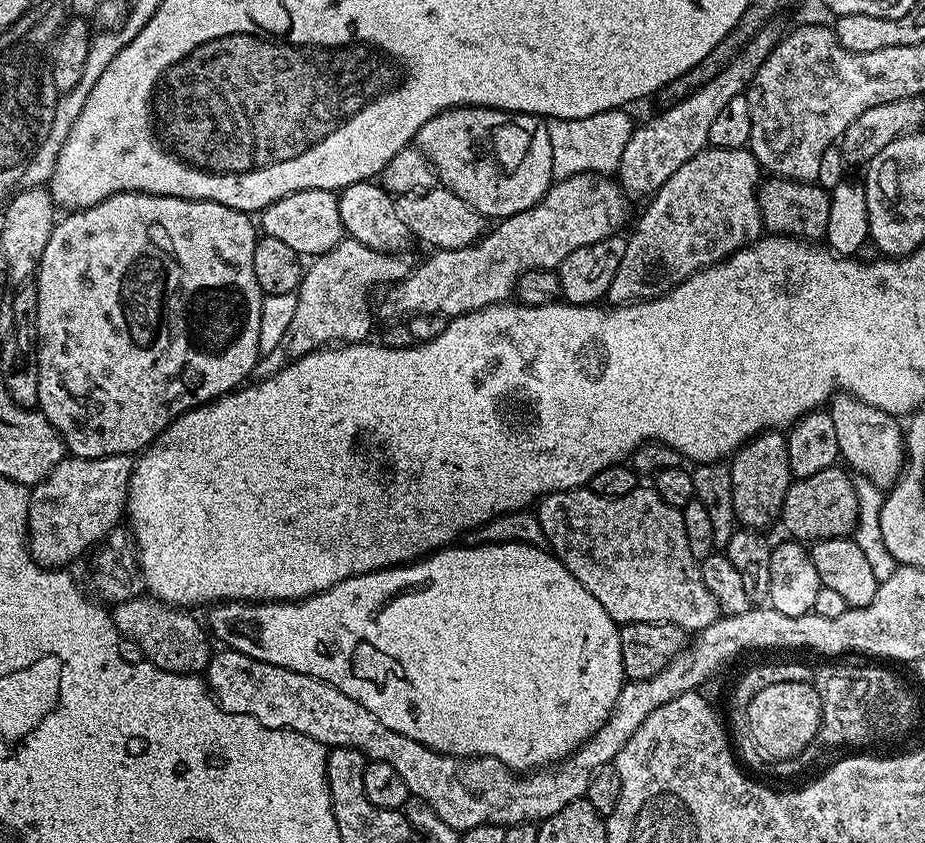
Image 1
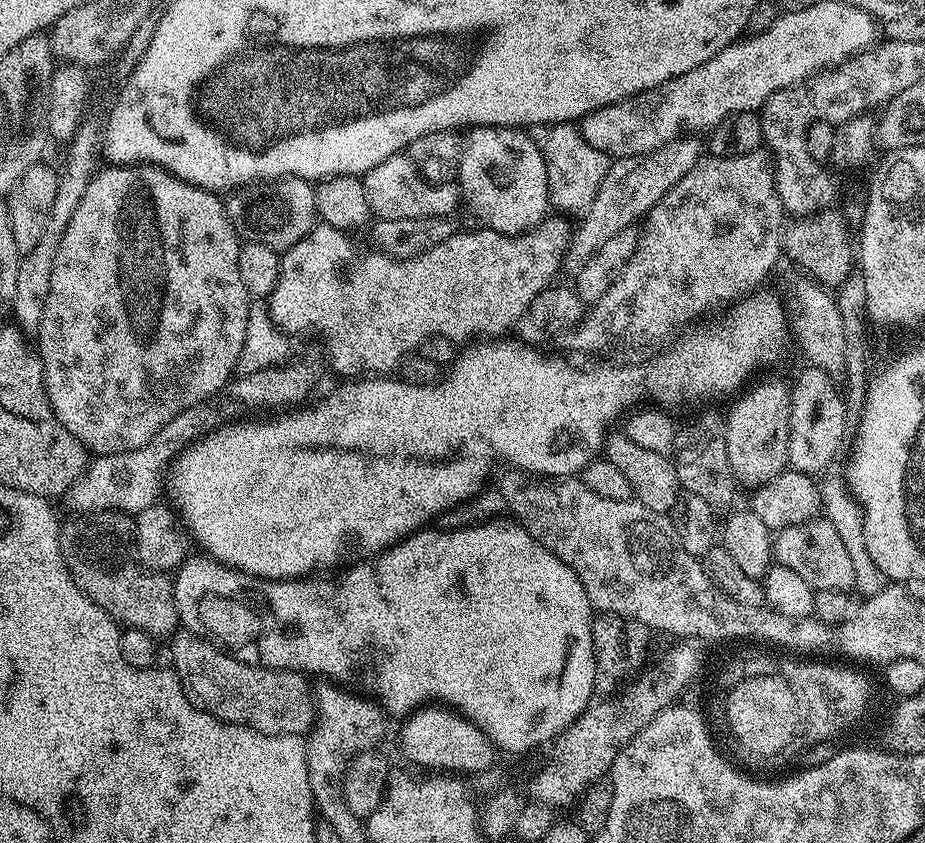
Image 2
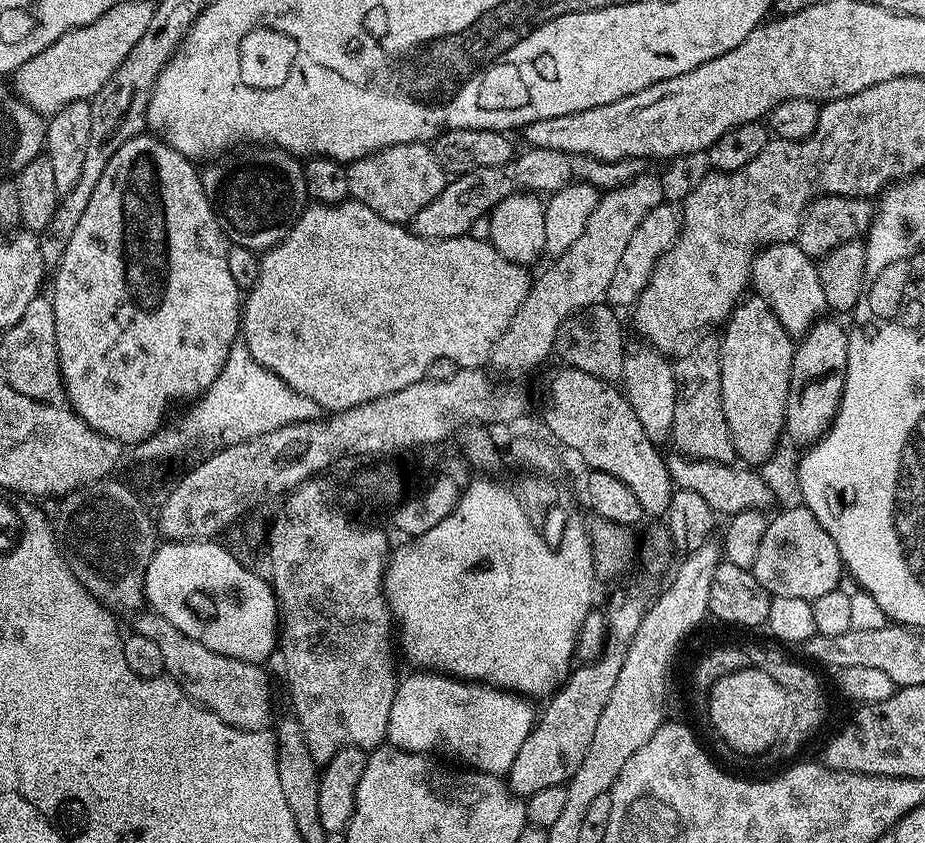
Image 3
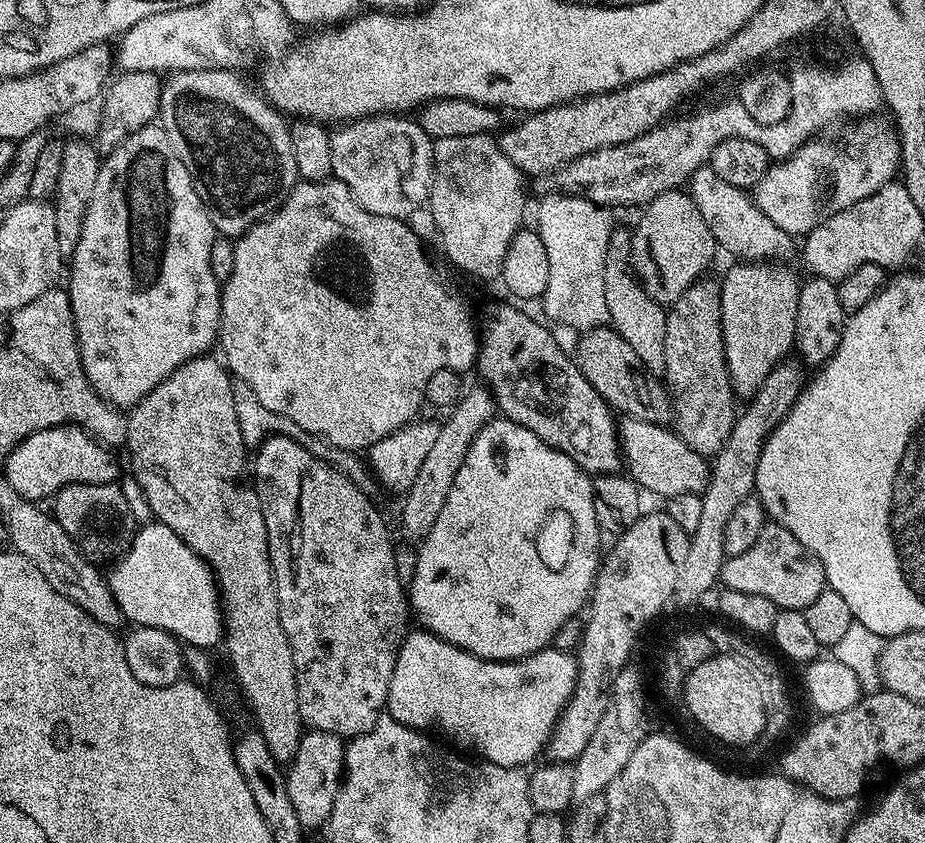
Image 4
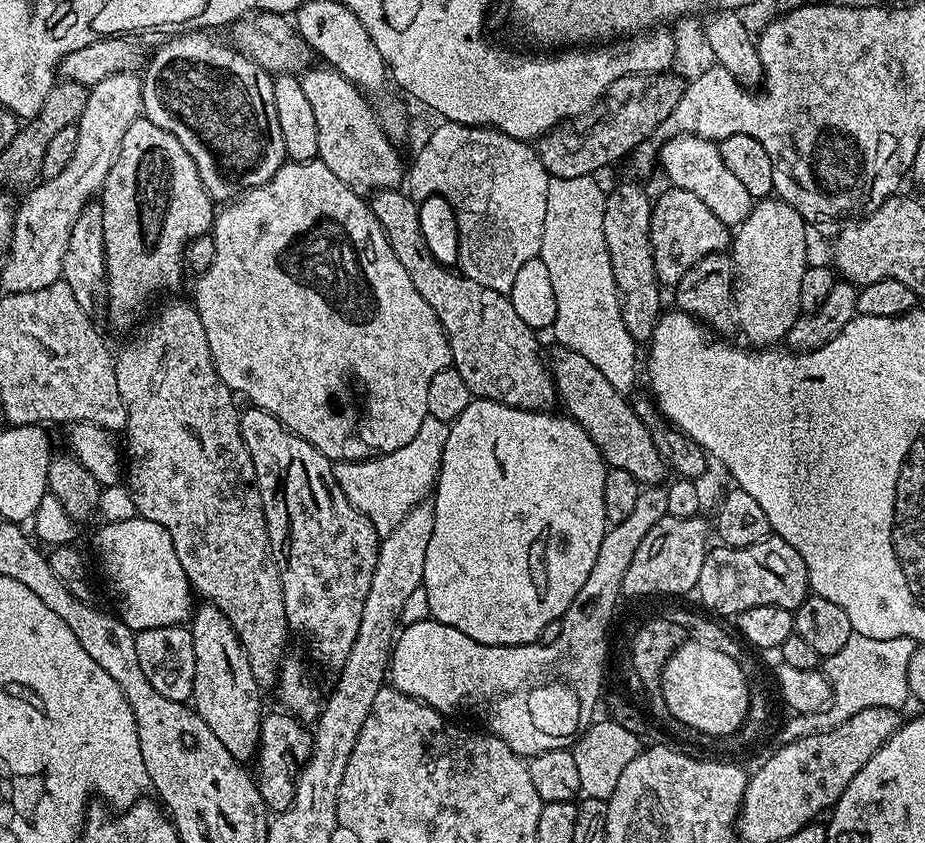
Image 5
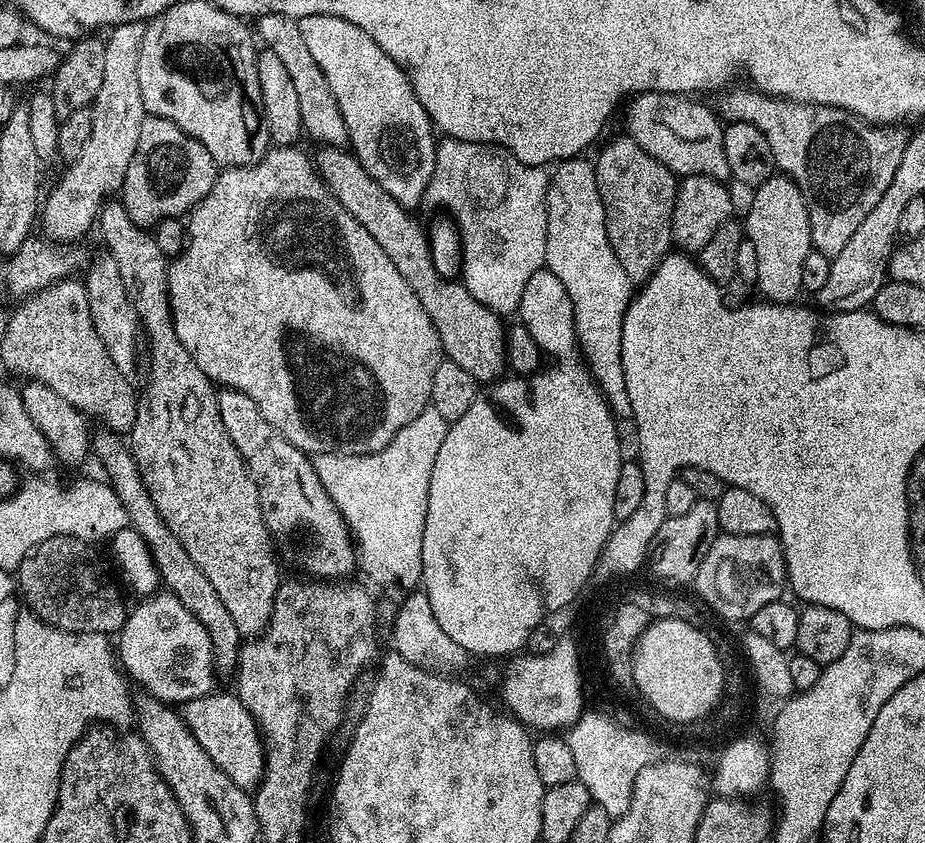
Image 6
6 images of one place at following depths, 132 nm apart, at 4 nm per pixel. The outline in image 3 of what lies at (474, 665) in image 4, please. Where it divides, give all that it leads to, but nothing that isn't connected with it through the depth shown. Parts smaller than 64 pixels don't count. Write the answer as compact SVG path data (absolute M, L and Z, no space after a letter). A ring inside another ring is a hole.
M416 670L399 681L394 694L394 706L390 706L390 722L388 723L387 743L394 748L407 752L423 752L436 754L441 748L449 752L461 765L477 772L488 772L492 776L506 774L510 766L514 766L514 757L522 742L530 734L534 723L534 712L525 697L502 688L494 688L490 684L482 684L471 680L461 680L455 676L445 676L435 670Z

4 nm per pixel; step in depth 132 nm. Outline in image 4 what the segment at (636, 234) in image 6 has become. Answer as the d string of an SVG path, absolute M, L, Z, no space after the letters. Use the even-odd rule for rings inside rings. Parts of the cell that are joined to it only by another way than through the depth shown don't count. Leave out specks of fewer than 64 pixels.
M613 227L610 242L606 246L606 258L602 270L602 282L606 294L606 310L611 327L615 328L626 342L642 358L649 372L660 374L664 371L666 362L666 318L668 317L665 305L654 302L650 294L640 285L636 271L632 268L632 233L626 227Z

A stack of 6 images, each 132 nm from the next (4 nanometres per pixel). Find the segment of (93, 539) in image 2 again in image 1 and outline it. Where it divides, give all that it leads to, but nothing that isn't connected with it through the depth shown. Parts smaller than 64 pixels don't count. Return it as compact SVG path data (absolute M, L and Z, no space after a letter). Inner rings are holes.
M155 598L144 599L127 600L111 609L110 615L116 631L121 637L138 642L138 646L142 646L145 661L155 668L187 676L203 673L213 658L214 648L208 645L210 636L202 624L200 629L191 611L163 604Z

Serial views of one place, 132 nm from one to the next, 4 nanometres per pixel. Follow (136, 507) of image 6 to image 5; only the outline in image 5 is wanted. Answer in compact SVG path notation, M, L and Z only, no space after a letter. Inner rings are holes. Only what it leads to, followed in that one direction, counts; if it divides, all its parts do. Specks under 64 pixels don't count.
M207 602L201 605L193 611L190 621L194 642L194 686L190 704L196 709L198 718L210 726L218 742L230 750L232 757L248 762L255 757L260 744L262 689L254 678L254 670L250 670L250 658L246 658L246 650L242 650L238 634L234 634L234 626L230 626L230 618L226 618L218 606Z

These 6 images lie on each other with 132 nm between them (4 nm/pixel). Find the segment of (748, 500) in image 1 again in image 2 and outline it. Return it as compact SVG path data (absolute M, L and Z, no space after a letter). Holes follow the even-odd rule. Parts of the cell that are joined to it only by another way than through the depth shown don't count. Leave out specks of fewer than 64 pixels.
M759 380L751 383L731 401L732 409L726 412L724 422L726 454L730 454L730 470L736 475L737 485L744 487L745 484L748 490L755 490L762 484L770 483L788 468L788 447L790 446L788 423L790 422L792 389L780 380Z

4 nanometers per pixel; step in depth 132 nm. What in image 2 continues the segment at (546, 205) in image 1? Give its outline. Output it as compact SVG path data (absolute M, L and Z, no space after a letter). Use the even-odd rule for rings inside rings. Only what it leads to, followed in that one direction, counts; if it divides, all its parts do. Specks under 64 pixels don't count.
M552 214L541 222L536 228L531 228L529 232L523 232L520 236L507 236L498 234L494 230L480 226L477 232L464 232L458 230L442 246L434 246L434 250L426 250L421 256L415 256L409 260L396 260L392 256L386 255L379 250L367 252L364 248L359 248L351 239L349 233L338 230L334 226L320 222L316 227L308 232L294 246L290 246L280 257L280 277L278 286L274 286L272 295L267 297L266 303L268 313L281 332L289 337L308 336L312 331L324 339L324 348L328 351L328 364L337 372L340 378L364 378L371 374L373 377L380 378L385 374L392 374L399 369L400 364L410 354L415 353L420 345L425 344L430 338L441 336L451 340L453 344L460 346L465 342L475 341L477 338L500 338L508 332L521 319L528 315L528 307L538 298L538 294L543 288L549 287L556 276L556 271L561 271L564 258L568 254L568 246L572 242L574 231L573 221L560 214Z

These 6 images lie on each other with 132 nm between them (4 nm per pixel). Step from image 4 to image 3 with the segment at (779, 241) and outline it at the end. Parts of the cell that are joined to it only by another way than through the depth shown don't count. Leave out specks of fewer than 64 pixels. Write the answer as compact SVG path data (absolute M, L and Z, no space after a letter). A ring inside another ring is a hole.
M796 243L770 244L752 257L751 287L755 295L761 296L772 307L778 322L782 322L788 335L799 338L825 315L828 303L822 294L820 269L817 261L807 256Z

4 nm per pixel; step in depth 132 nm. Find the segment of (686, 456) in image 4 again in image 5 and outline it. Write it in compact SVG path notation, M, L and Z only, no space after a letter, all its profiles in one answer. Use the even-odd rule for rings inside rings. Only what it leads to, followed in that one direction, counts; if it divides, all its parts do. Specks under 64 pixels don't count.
M552 346L546 352L546 360L550 365L552 380L556 384L559 403L564 403L563 411L578 421L586 434L590 434L590 442L598 446L605 464L609 468L626 470L626 474L634 474L641 486L659 485L659 480L666 473L664 459L658 454L648 428L638 418L630 400L628 404L629 397L614 390L614 386L606 382L602 370L598 370L594 362L582 358L582 354L574 354L574 350Z

